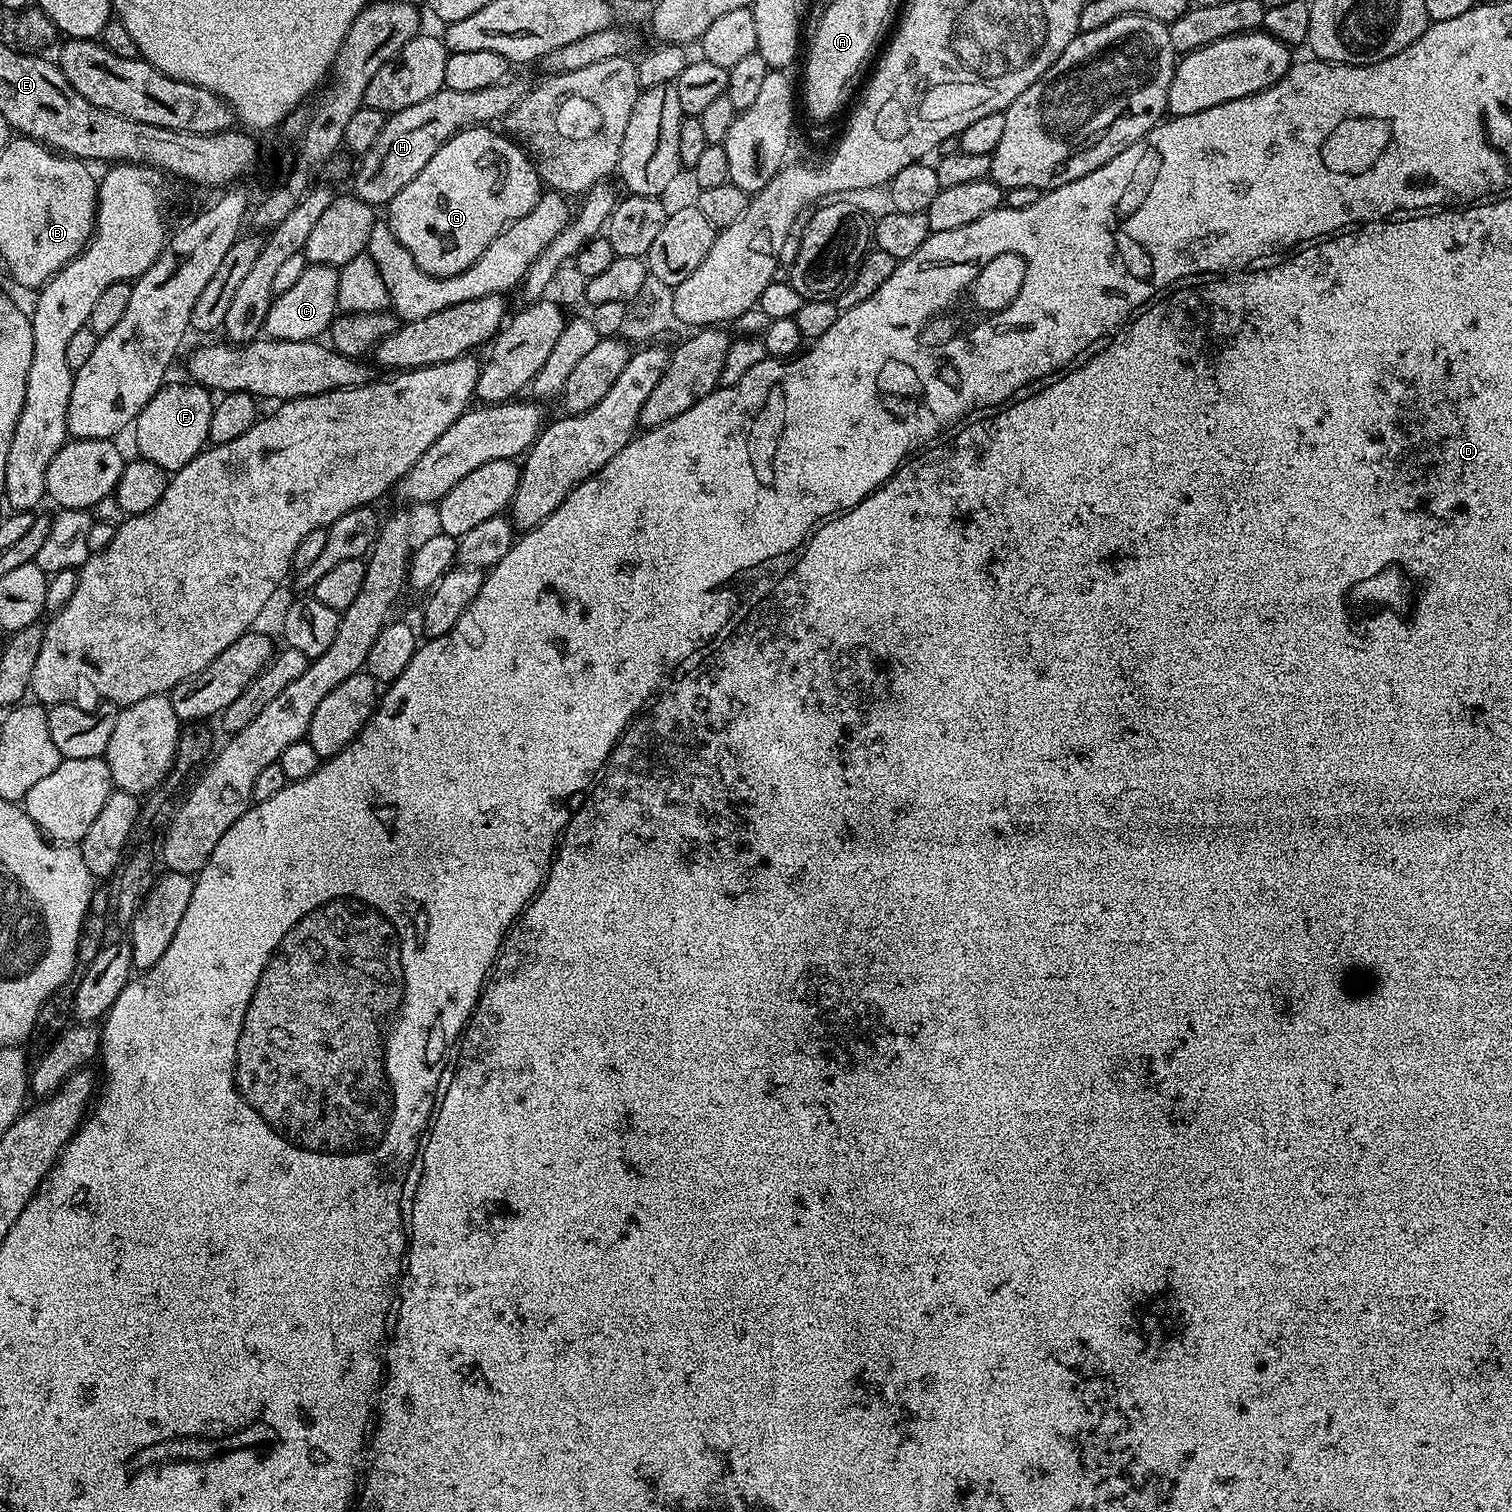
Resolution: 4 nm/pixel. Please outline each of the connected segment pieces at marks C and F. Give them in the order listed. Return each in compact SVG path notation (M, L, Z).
M309 264L306 270L302 270L302 278L290 286L290 290L279 293L273 299L270 310L266 314L263 335L269 340L285 340L286 342L302 342L303 340L316 340L320 335L331 329L332 321L337 319L338 309L338 278L339 271L331 264Z
M165 383L136 416L134 436L137 452L143 459L154 462L165 472L180 469L203 451L207 445L213 397L200 385Z

